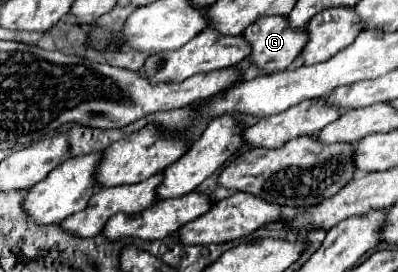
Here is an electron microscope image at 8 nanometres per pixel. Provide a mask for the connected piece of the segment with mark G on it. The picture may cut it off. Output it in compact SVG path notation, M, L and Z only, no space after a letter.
M284 16L256 20L242 34L250 44L250 62L266 74L286 70L304 46L304 28L292 30Z

